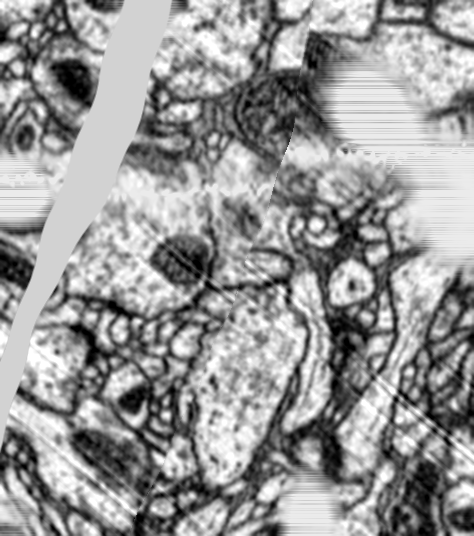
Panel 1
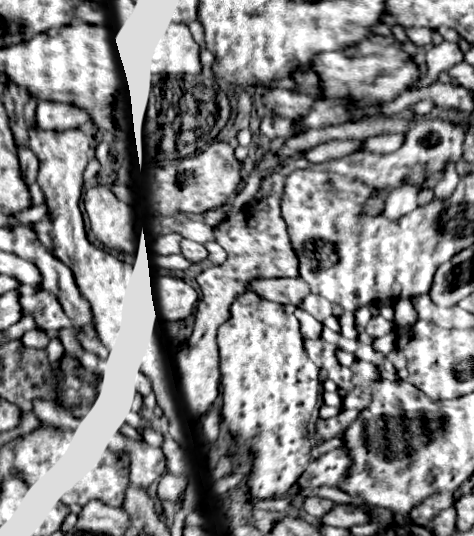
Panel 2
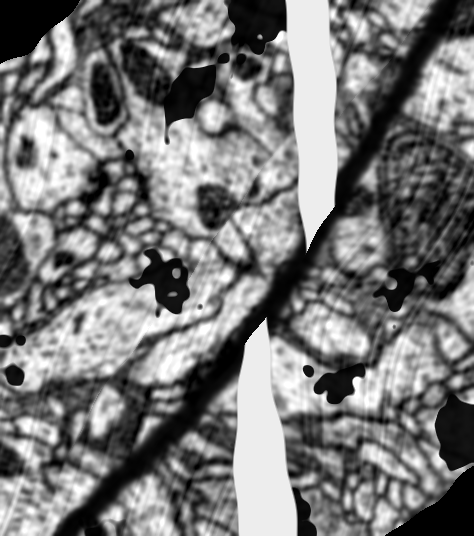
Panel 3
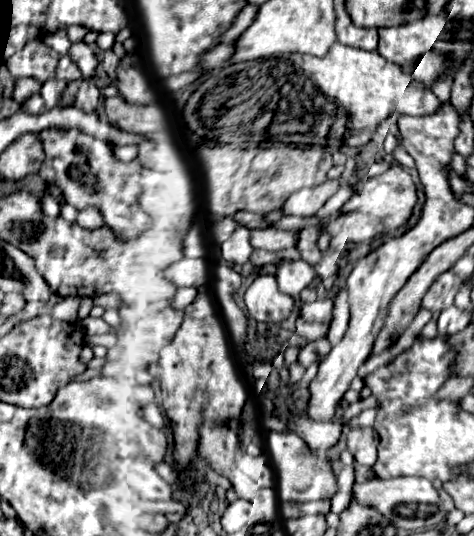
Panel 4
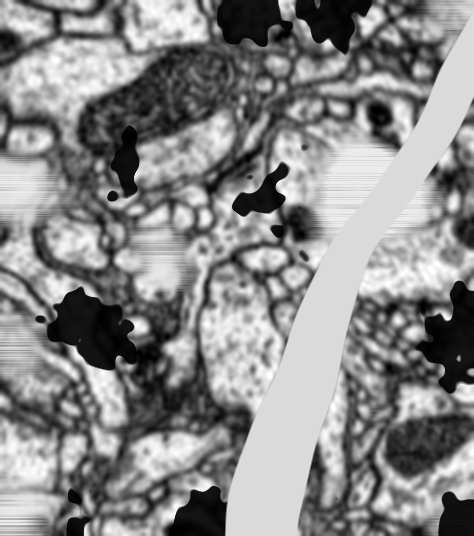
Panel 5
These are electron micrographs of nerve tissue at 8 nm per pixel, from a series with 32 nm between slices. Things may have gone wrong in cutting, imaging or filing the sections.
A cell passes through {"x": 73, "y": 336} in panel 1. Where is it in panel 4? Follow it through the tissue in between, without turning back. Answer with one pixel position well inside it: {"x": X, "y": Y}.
{"x": 37, "y": 357}

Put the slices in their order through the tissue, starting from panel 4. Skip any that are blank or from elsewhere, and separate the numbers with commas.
4, 5, 2, 3, 1

